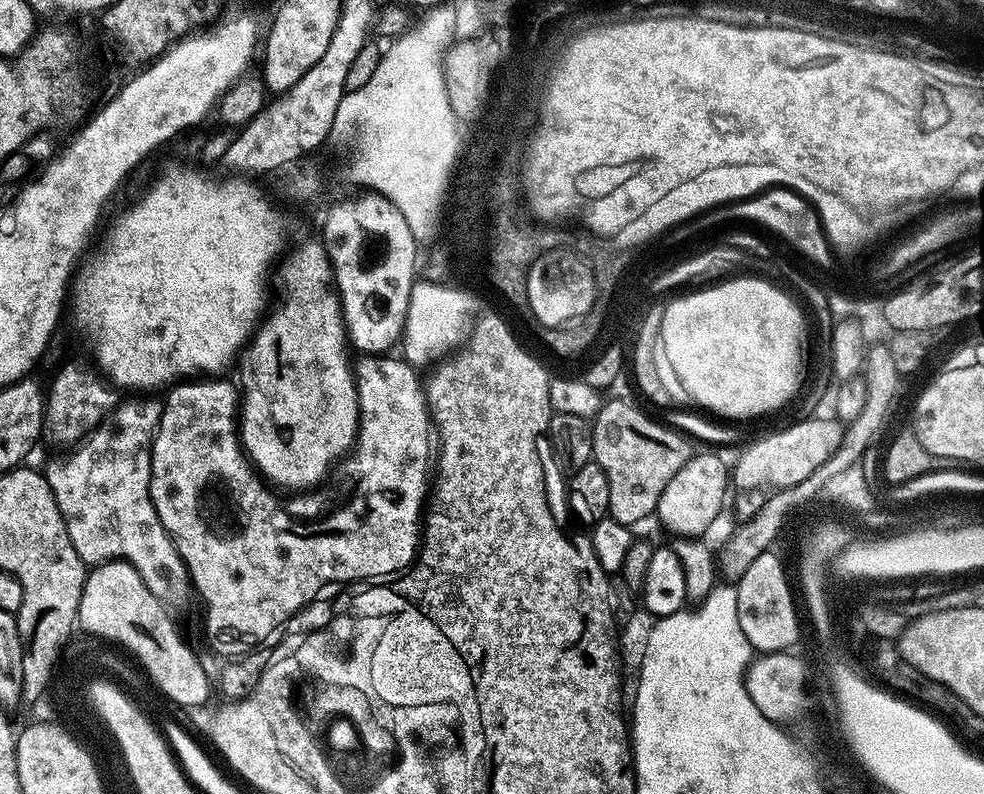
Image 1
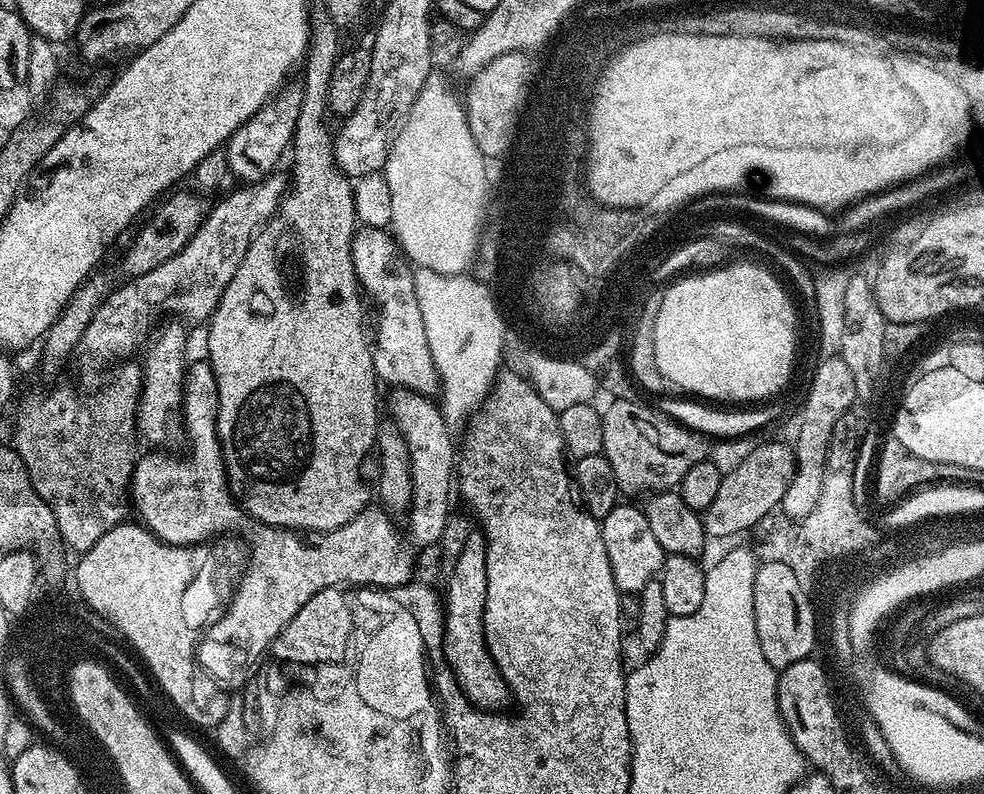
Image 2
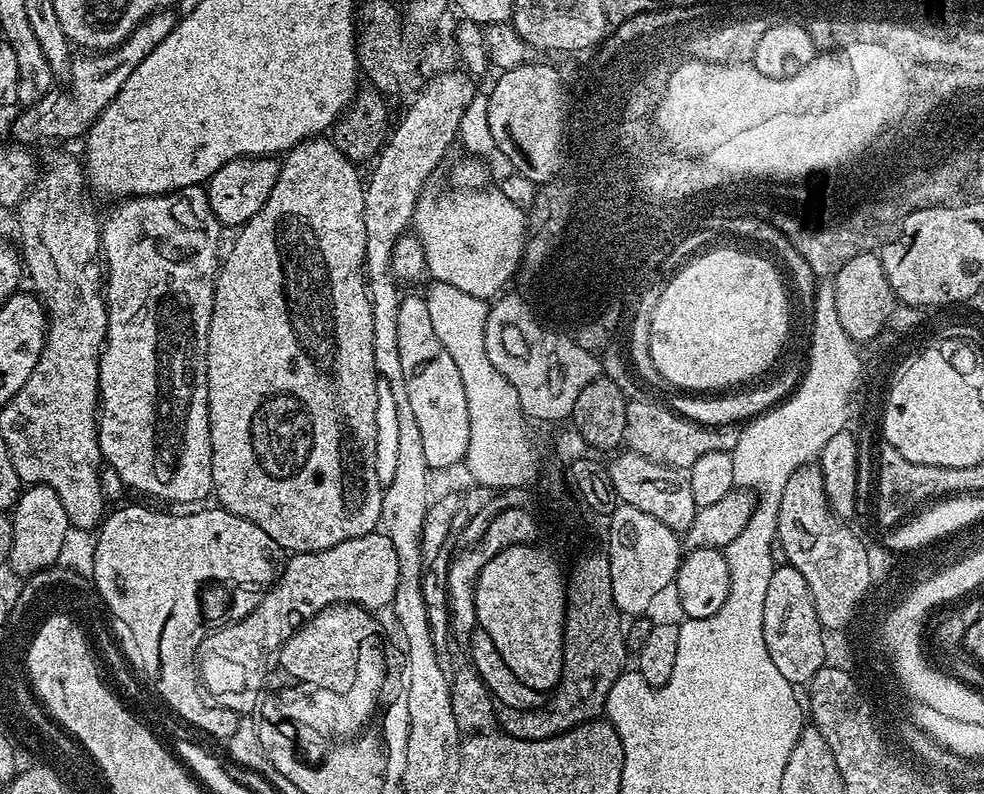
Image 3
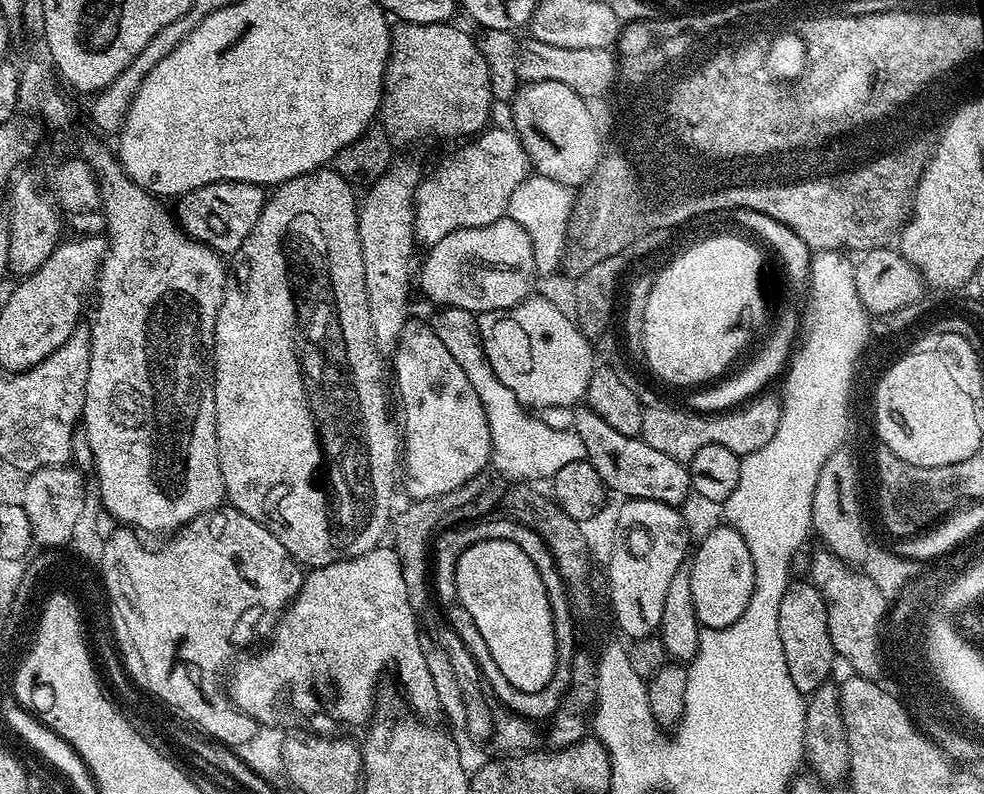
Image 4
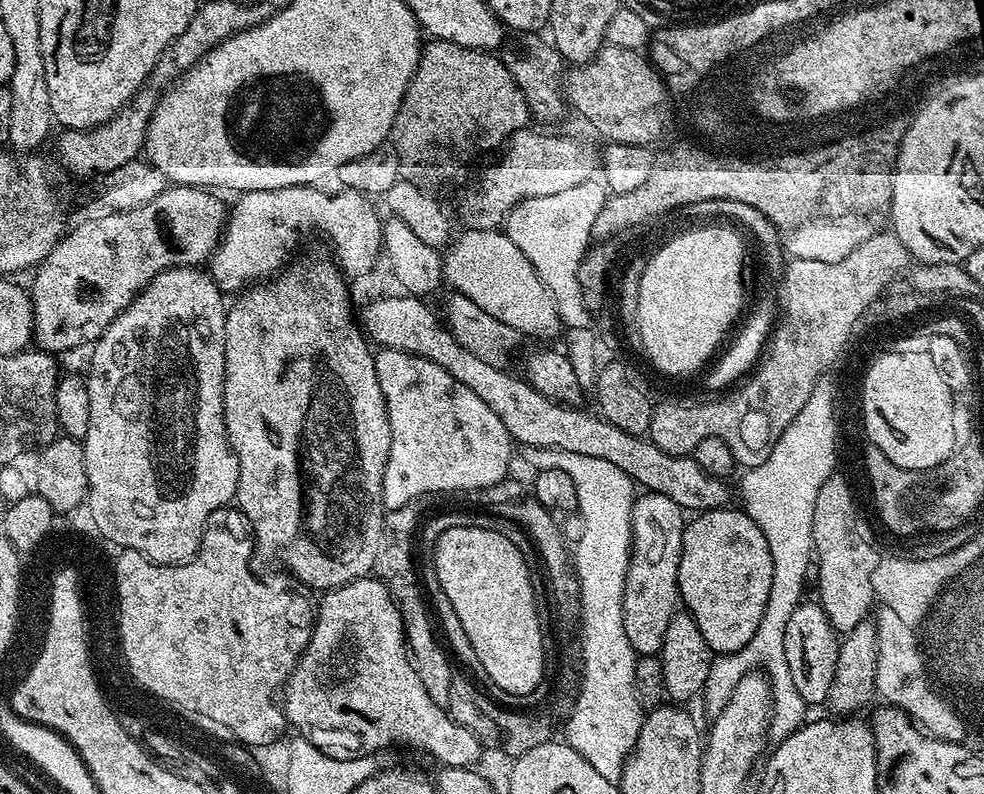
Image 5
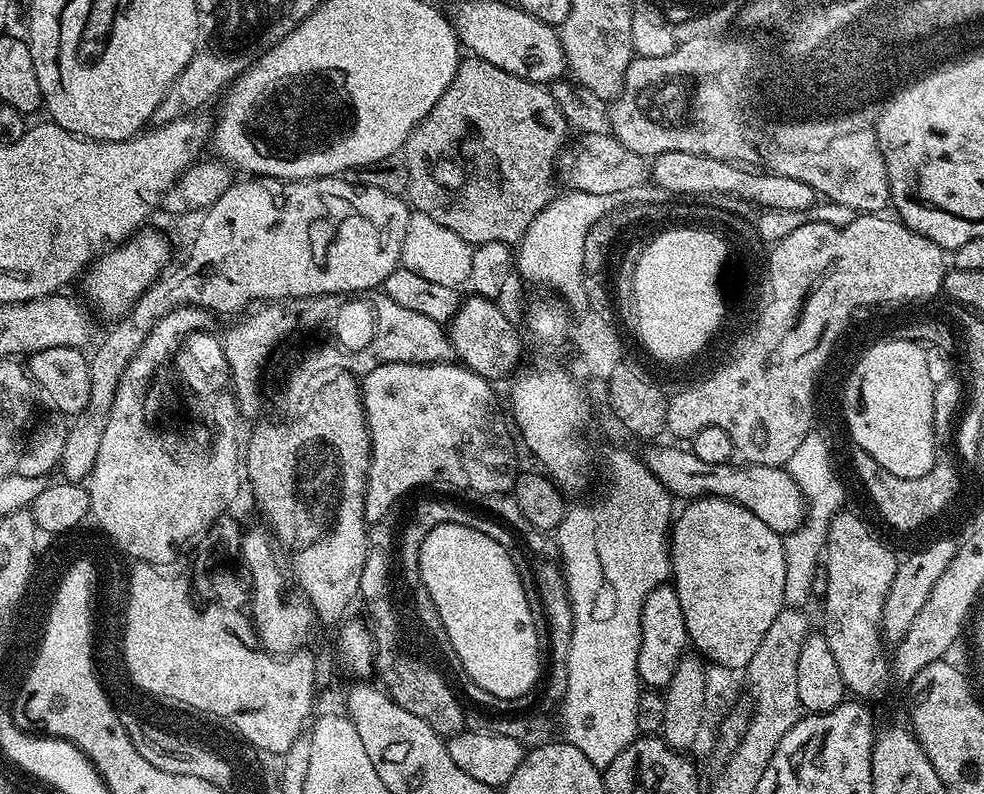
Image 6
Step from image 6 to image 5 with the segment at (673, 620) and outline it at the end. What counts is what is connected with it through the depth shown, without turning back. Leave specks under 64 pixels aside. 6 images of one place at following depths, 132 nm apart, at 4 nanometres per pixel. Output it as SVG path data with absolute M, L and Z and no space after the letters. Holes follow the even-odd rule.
M645 491L640 495L632 502L632 556L628 559L622 598L622 626L628 639L628 647L637 657L656 656L659 653L666 626L678 610L678 562L686 527L685 513L674 502L670 502L666 494Z

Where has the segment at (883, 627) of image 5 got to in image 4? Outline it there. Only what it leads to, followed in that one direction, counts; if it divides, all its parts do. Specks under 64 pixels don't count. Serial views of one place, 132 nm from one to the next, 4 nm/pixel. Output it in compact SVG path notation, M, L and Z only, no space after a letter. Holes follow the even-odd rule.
M819 550L812 556L811 583L822 594L833 653L852 667L858 676L879 677L882 672L882 625L889 614L890 600L863 571L839 560L833 552Z

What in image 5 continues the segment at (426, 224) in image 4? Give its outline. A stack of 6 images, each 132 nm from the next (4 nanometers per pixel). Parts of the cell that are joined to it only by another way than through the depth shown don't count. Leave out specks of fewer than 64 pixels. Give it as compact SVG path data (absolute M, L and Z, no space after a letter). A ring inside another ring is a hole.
M529 127L516 131L507 141L505 150L500 160L486 167L458 202L458 212L467 229L495 231L522 200L560 194L574 188L593 179L600 166L598 148L596 150L578 138L542 134Z

